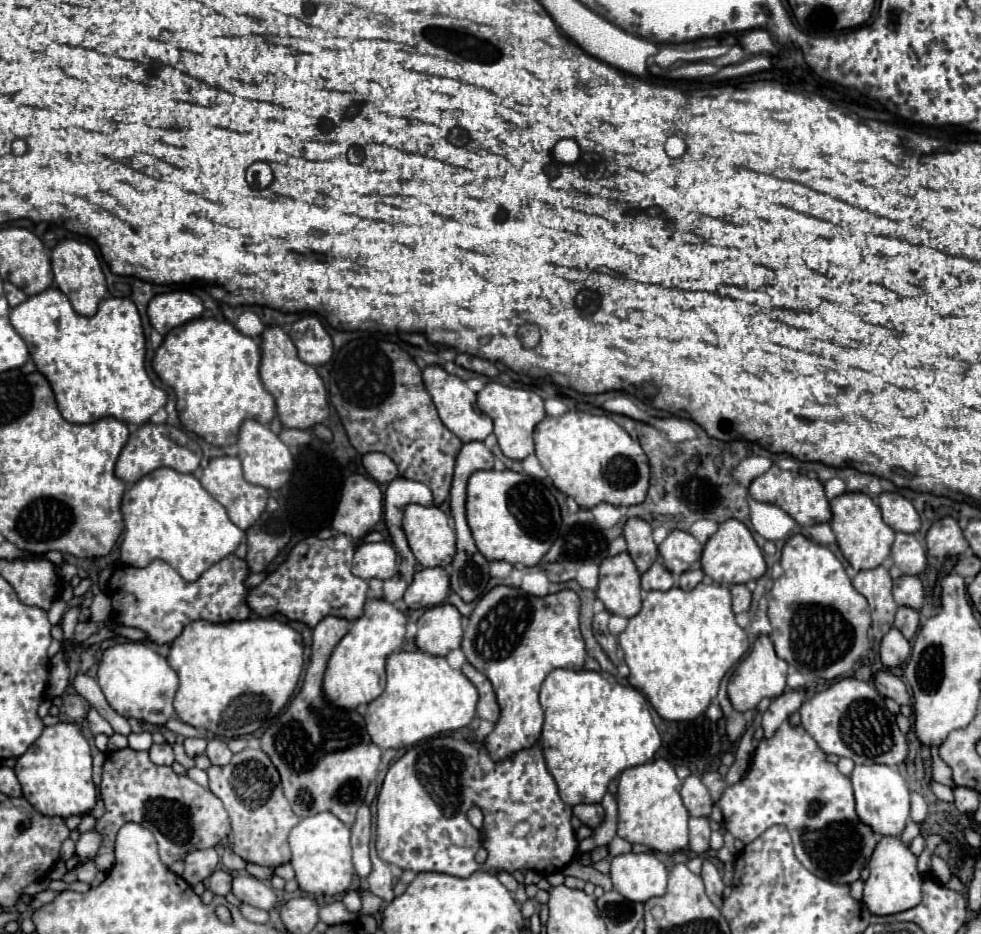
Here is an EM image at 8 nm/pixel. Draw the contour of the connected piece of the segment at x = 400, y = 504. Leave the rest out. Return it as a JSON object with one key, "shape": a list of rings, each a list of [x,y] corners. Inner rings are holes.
{"shape":[[[395,478],[389,482],[385,490],[385,500],[383,500],[383,518],[389,528],[389,534],[393,538],[393,546],[401,558],[399,572],[405,582],[413,580],[415,574],[415,556],[407,544],[405,532],[401,528],[401,516],[407,504],[421,504],[421,506],[431,506],[433,496],[431,490],[415,480],[407,478]]]}

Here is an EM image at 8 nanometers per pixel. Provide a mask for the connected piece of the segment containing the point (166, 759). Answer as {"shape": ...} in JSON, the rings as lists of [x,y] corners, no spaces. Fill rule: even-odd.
{"shape":[[[153,744],[149,748],[149,758],[151,758],[151,762],[163,764],[163,766],[171,766],[175,762],[175,756],[173,756],[173,750],[169,744]]]}

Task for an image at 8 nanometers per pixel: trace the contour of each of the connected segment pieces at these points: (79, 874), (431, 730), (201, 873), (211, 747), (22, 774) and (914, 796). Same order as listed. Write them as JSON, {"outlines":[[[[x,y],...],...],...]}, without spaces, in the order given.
{"outlines":[[[[85,860],[81,864],[77,864],[75,868],[71,868],[63,880],[67,884],[73,884],[73,882],[85,882],[85,884],[91,884],[95,880],[95,874],[97,874],[97,866],[93,860]]],[[[421,650],[393,652],[387,658],[385,692],[367,706],[365,722],[371,740],[381,748],[405,748],[423,738],[467,726],[475,716],[477,688],[453,670],[443,656],[431,656]]],[[[215,848],[189,852],[185,858],[183,880],[191,886],[195,886],[197,882],[203,882],[217,868],[217,862],[219,862],[219,856],[217,856]]],[[[209,740],[205,754],[209,756],[211,764],[215,764],[215,766],[229,764],[229,760],[231,760],[231,756],[233,756],[233,752],[231,752],[221,740]]],[[[59,722],[43,730],[39,740],[17,758],[15,774],[21,782],[23,796],[45,816],[83,816],[95,806],[95,784],[91,780],[91,748],[79,732],[79,726]]],[[[911,792],[911,818],[913,818],[913,822],[917,822],[917,824],[923,822],[925,814],[927,814],[927,804],[925,804],[923,796],[917,792]]]]}

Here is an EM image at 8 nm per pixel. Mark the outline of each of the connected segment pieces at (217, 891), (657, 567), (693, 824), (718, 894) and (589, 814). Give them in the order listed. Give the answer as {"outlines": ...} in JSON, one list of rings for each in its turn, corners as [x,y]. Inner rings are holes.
{"outlines":[[[[215,870],[209,878],[209,890],[215,896],[227,896],[231,892],[231,874],[223,870]]],[[[655,562],[643,576],[641,576],[641,588],[643,590],[669,590],[675,586],[673,574],[659,562]]],[[[689,818],[689,848],[693,854],[705,854],[709,848],[709,820],[707,818]]],[[[705,860],[705,862],[703,862],[703,874],[701,874],[701,878],[703,878],[703,882],[705,882],[705,890],[707,890],[709,900],[711,900],[717,908],[721,908],[721,906],[723,906],[723,888],[725,888],[725,884],[723,884],[723,880],[721,880],[721,874],[719,874],[717,866],[711,864],[709,860]]],[[[577,804],[573,808],[573,814],[581,820],[581,824],[589,826],[591,830],[595,830],[605,818],[605,812],[603,812],[601,804]]]]}

